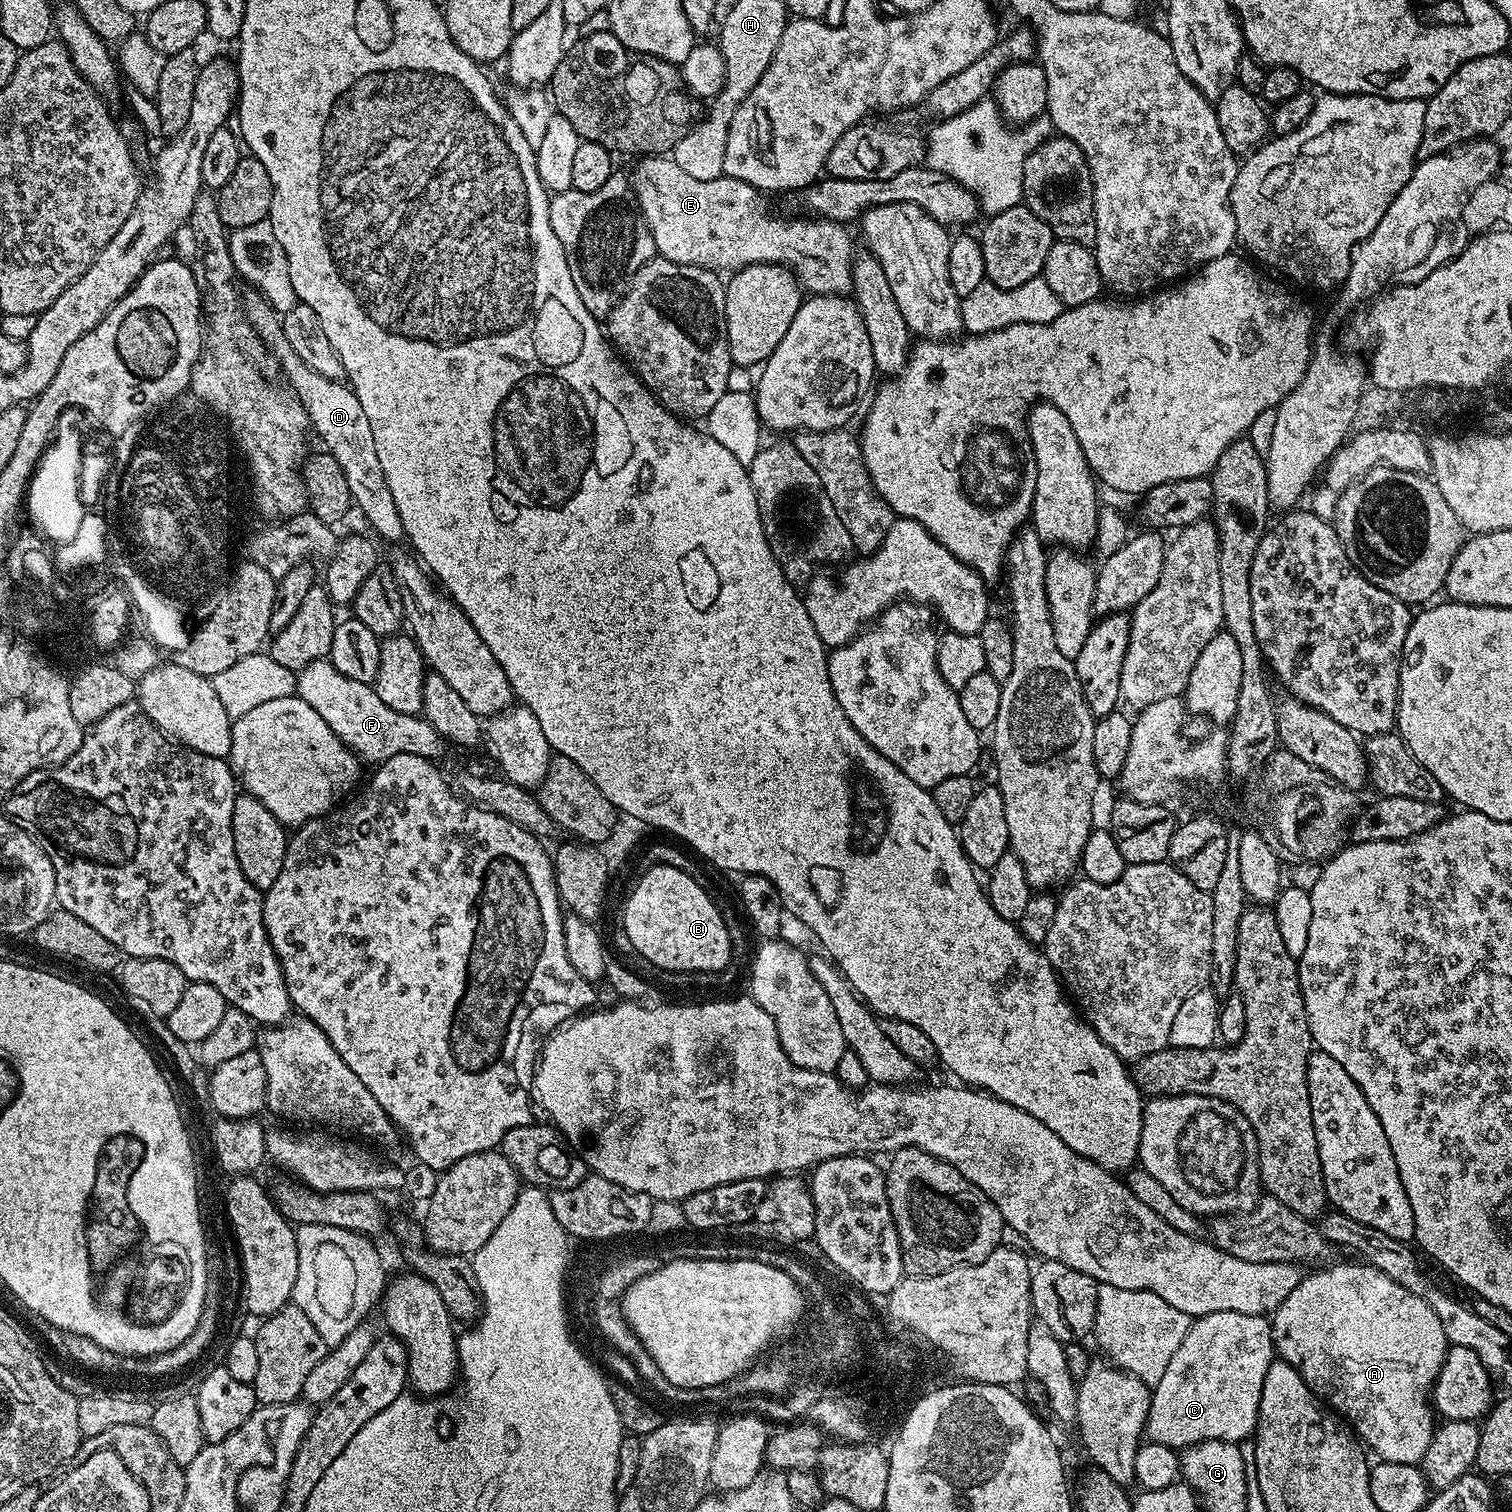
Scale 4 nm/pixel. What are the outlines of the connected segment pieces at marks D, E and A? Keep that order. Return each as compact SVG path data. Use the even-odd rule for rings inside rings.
M248 290L242 296L244 316L250 326L256 331L257 341L265 349L276 355L282 371L288 375L287 387L295 392L302 406L308 411L308 421L311 429L324 439L323 447L342 466L342 474L346 474L346 484L350 486L352 503L362 515L368 519L368 524L376 528L380 536L388 540L405 539L402 518L398 518L398 506L394 506L394 497L390 494L390 486L386 486L386 474L382 474L382 465L378 462L378 450L374 446L374 433L370 431L370 421L362 411L362 402L358 402L355 392L347 383L322 378L322 374L310 370L294 349L284 333L284 321L272 309L270 302L262 293Z
M664 154L645 156L637 164L640 165L630 172L636 206L644 215L657 253L670 262L693 264L699 268L719 270L724 274L731 274L751 264L782 264L794 273L805 293L813 296L842 296L853 291L854 247L852 236L845 225L819 218L784 221L768 209L764 201L767 199L754 186L725 175L713 181L695 179L693 175L686 174L674 159Z
M1363 1262L1355 1263L1336 1264L1333 1268L1322 1269L1321 1272L1309 1271L1304 1280L1298 1282L1298 1286L1294 1286L1294 1291L1286 1297L1286 1302L1279 1304L1270 1316L1274 1352L1279 1359L1294 1366L1294 1370L1298 1370L1298 1374L1302 1374L1302 1378L1312 1387L1317 1397L1347 1421L1353 1433L1359 1437L1363 1447L1371 1455L1373 1452L1376 1458L1385 1464L1398 1462L1399 1464L1419 1465L1423 1455L1426 1454L1426 1448L1430 1446L1432 1435L1438 1427L1430 1393L1432 1385L1438 1378L1438 1370L1442 1370L1442 1362L1450 1347L1446 1338L1446 1330L1442 1330L1442 1322L1438 1322L1438 1314L1434 1314L1434 1310L1425 1300L1418 1298L1418 1294L1410 1294L1410 1290L1406 1290L1406 1286L1398 1286L1398 1282L1394 1282L1394 1278L1386 1278L1386 1274L1382 1274L1382 1270L1372 1268Z

